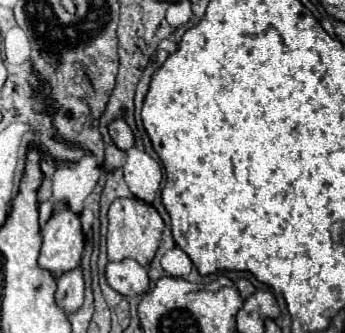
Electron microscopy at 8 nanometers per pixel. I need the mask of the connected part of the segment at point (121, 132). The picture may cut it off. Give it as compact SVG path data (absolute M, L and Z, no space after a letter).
M114 119L110 125L108 125L108 133L114 141L114 145L122 151L128 151L132 145L134 145L134 135L132 135L132 129L126 125L124 119Z

